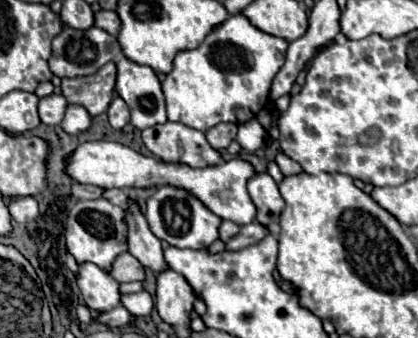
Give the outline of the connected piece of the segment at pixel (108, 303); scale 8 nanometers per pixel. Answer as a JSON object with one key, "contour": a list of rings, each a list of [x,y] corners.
{"contour":[[[92,263],[78,265],[78,287],[88,309],[96,313],[112,311],[120,305],[120,289],[116,279]]]}

